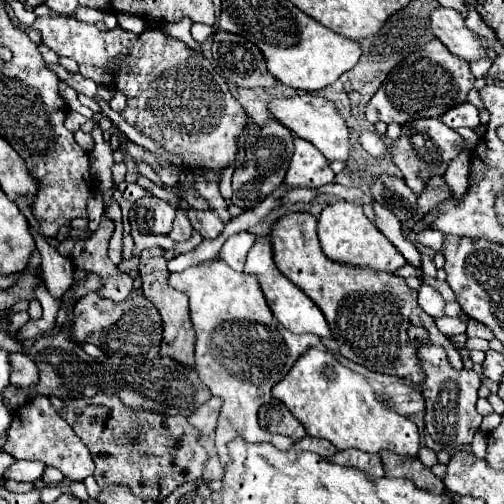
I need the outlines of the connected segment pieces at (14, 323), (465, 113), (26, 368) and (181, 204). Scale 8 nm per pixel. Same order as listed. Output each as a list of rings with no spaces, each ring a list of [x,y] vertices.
[[[26,311],[17,312],[11,317],[11,324],[8,327],[7,333],[13,335],[22,325],[26,324],[30,319]]]
[[[460,103],[452,109],[448,109],[442,117],[440,117],[448,127],[456,129],[456,127],[470,127],[474,129],[476,125],[480,125],[480,119],[478,119],[478,109],[472,105],[472,103]]]
[[[12,353],[10,363],[12,363],[12,377],[10,377],[12,385],[16,385],[16,387],[36,385],[36,381],[40,379],[40,373],[38,373],[36,363],[32,359],[28,359],[22,353]]]
[[[184,199],[178,201],[168,201],[174,209],[184,209],[192,227],[204,237],[204,239],[214,239],[222,233],[224,223],[218,219],[218,215],[214,211],[194,211]]]

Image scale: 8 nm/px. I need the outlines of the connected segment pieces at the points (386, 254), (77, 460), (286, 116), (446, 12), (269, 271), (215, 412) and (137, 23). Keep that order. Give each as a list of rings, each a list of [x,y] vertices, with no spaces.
[[[338,201],[334,205],[328,205],[318,219],[318,237],[326,257],[330,257],[336,263],[346,263],[346,265],[376,269],[376,271],[390,271],[390,273],[406,265],[400,251],[376,229],[372,221],[368,221],[368,217],[364,215],[358,203]]]
[[[32,397],[32,401],[24,403],[22,409],[14,411],[8,441],[2,449],[14,459],[42,461],[44,465],[56,467],[70,481],[84,481],[88,475],[94,473],[94,461],[88,453],[88,447],[84,445],[84,441],[80,441],[80,437],[76,437],[72,427],[68,427],[68,423],[56,413],[48,397]]]
[[[310,93],[294,95],[294,97],[278,97],[268,101],[268,113],[276,117],[280,123],[284,123],[296,137],[310,141],[314,147],[322,151],[322,155],[328,161],[346,161],[350,155],[350,143],[348,143],[348,127],[344,125],[344,119],[336,111],[336,107],[326,101],[324,97],[316,97]]]
[[[434,9],[434,13],[430,13],[430,27],[434,37],[438,37],[456,57],[466,61],[488,57],[486,49],[480,47],[480,39],[464,25],[464,19],[454,9]]]
[[[258,239],[250,253],[248,253],[248,259],[246,259],[246,267],[244,267],[244,273],[248,275],[256,275],[258,277],[258,283],[260,283],[260,289],[266,297],[266,303],[270,307],[270,311],[274,313],[274,317],[280,321],[280,325],[284,325],[288,331],[292,333],[314,333],[318,337],[332,337],[330,333],[330,327],[324,319],[324,315],[320,313],[320,309],[316,307],[316,303],[306,297],[294,283],[290,283],[276,267],[274,259],[272,259],[272,243],[268,239]]]
[[[212,397],[204,405],[200,405],[198,411],[194,415],[190,415],[188,419],[194,427],[198,427],[198,431],[202,435],[210,435],[216,429],[216,419],[220,415],[220,407],[222,407],[220,397]]]
[[[116,13],[116,19],[118,19],[120,27],[124,27],[126,31],[132,31],[136,35],[140,35],[140,31],[144,31],[144,27],[146,27],[144,19],[134,13]]]

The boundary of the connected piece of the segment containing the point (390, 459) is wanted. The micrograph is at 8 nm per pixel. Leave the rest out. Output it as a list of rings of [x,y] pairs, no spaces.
[[[382,451],[380,453],[386,477],[404,477],[410,479],[418,489],[430,491],[440,495],[444,489],[444,483],[440,479],[434,477],[434,473],[430,469],[426,469],[420,459],[406,459],[406,457],[396,457],[390,451]]]

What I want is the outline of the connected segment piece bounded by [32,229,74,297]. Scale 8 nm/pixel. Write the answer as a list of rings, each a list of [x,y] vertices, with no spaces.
[[[32,229],[32,235],[36,239],[36,249],[42,255],[42,279],[44,285],[48,285],[48,291],[54,297],[62,297],[70,285],[74,283],[74,267],[70,269],[70,259],[62,257],[48,241]]]

